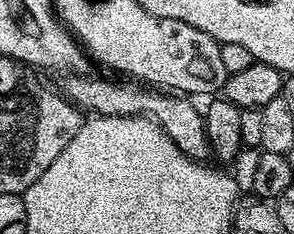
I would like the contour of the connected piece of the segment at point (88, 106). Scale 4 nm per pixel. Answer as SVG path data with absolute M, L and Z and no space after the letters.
M94 73L68 75L61 81L63 82L62 87L60 86L61 94L65 95L75 107L83 112L93 113L95 116L128 117L129 115L140 115L142 118L151 119L156 125L160 125L164 129L164 133L168 133L172 142L190 159L202 161L205 160L205 155L211 154L203 112L199 108L197 111L190 104L193 102L181 94L163 93L158 89L147 89L145 86L133 85L126 81L117 83L114 79L97 79Z

